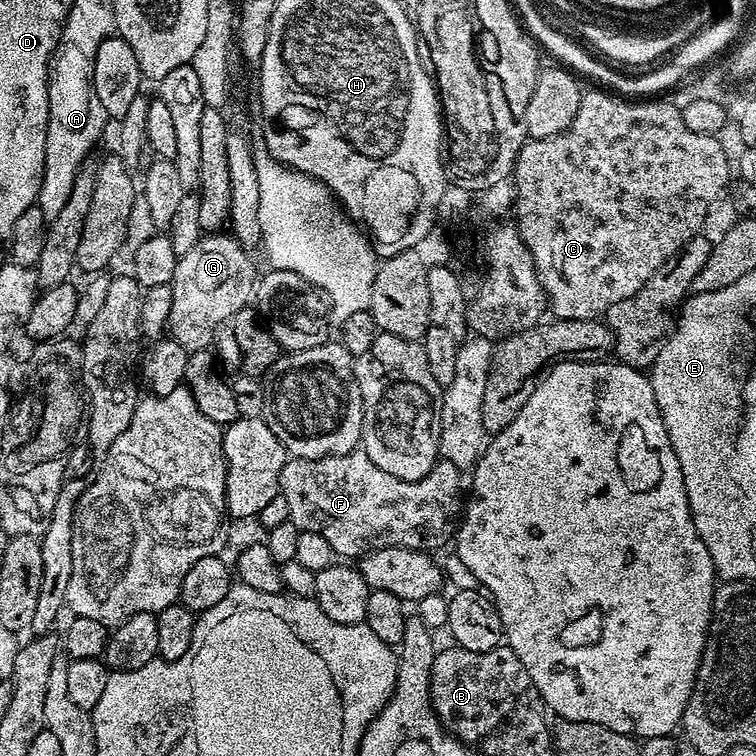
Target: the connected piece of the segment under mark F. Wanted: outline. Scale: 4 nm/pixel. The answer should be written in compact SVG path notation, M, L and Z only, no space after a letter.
M362 450L355 452L347 452L341 456L327 456L326 458L318 458L317 460L301 460L299 458L285 459L284 469L280 475L280 491L279 493L286 498L289 507L288 519L292 521L295 528L301 532L313 532L314 534L322 534L322 538L326 538L326 542L330 542L330 546L334 546L337 557L340 558L359 558L365 556L368 552L373 552L379 548L419 548L421 552L431 553L432 548L436 548L439 544L444 544L453 539L458 531L458 521L462 516L462 500L460 504L460 475L462 469L455 465L454 462L440 458L437 459L435 466L430 470L430 474L426 474L420 480L403 480L402 478L394 478L394 474L386 474L386 470L378 470L378 466L374 466L374 462L370 462L370 458Z

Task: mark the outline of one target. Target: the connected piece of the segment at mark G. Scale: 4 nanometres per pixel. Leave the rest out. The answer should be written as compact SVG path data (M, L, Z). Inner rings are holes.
M204 234L192 249L186 250L176 262L174 278L172 279L172 293L174 300L170 305L170 318L168 319L167 335L178 346L182 346L188 353L197 352L203 348L213 347L216 332L225 327L238 310L249 307L254 296L254 285L258 279L256 264L252 261L253 253L243 248L236 237L231 234Z

